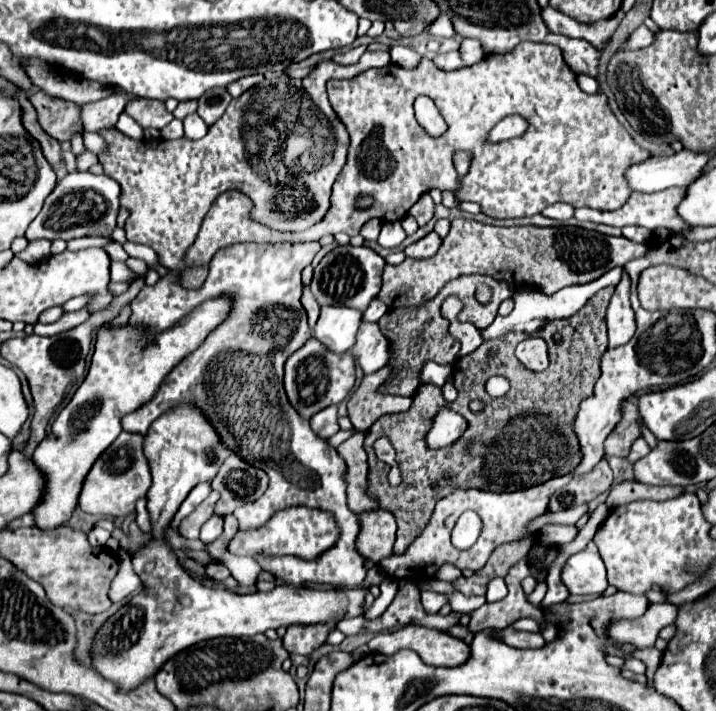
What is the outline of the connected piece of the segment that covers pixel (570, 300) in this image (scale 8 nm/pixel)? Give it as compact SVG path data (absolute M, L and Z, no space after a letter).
M613 268L613 270L609 270L607 274L603 274L601 278L593 280L593 282L589 282L589 284L567 286L567 288L563 288L563 290L551 294L551 296L547 296L547 294L539 292L539 290L515 294L515 296L513 296L513 300L515 300L515 308L513 308L513 312L511 312L509 316L505 316L505 318L497 316L495 322L493 322L489 328L481 330L483 340L497 338L497 336L503 336L503 334L507 334L507 332L525 332L525 334L531 334L531 332L541 330L541 328L543 328L547 322L551 322L551 320L569 318L569 316L573 316L581 306L585 306L585 302L587 302L597 290L601 290L601 288L605 288L605 286L617 286L619 280L621 280L621 274L623 274L621 268Z

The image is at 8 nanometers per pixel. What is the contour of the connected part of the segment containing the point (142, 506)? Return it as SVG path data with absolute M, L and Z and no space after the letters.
M141 498L137 501L136 504L136 523L139 526L139 528L147 533L151 534L151 522L150 522L150 516L146 507L146 499Z

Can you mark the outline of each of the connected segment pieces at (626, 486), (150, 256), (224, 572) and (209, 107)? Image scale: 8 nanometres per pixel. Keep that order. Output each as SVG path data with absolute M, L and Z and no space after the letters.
M621 482L607 496L607 508L617 508L635 500L669 500L681 494L681 488L675 486L647 486L641 482Z
M126 241L123 244L123 248L129 257L140 258L144 260L148 266L159 264L156 252L149 246Z
M221 562L209 564L209 566L205 568L205 574L207 574L209 578L213 578L213 580L219 580L219 582L223 582L225 578L229 578L229 570L227 570L227 566L221 564Z
M215 88L207 90L207 94L203 94L203 98L199 98L197 102L199 102L197 114L203 118L207 126L211 126L225 114L225 108L231 102L231 94L227 92L227 88Z

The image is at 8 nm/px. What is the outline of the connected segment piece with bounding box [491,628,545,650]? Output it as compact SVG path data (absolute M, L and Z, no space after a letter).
M505 628L505 630L499 630L499 634L491 634L491 636L497 636L501 642L507 642L507 646L515 646L515 648L543 648L545 646L545 640L541 634L531 634L531 632L519 632L519 630L513 630L513 628Z

